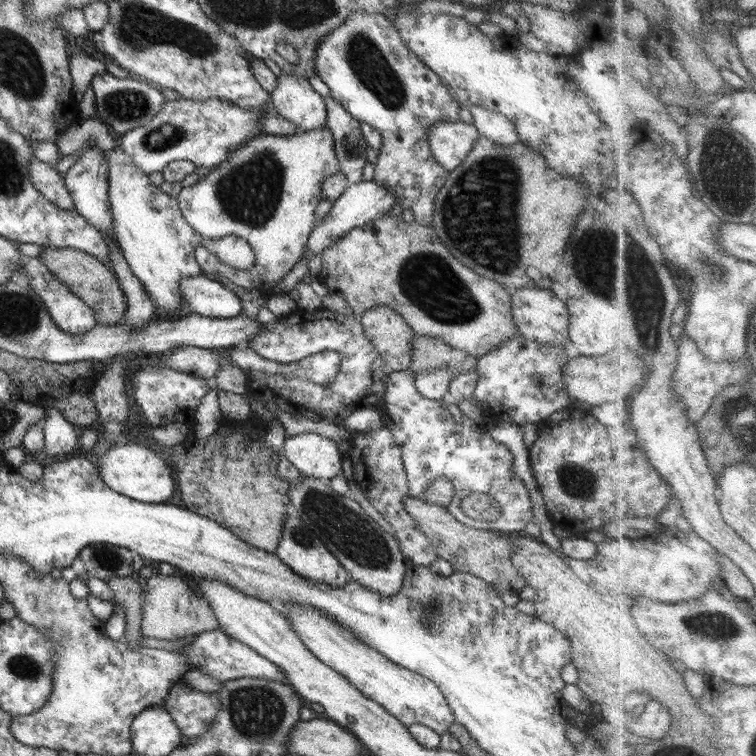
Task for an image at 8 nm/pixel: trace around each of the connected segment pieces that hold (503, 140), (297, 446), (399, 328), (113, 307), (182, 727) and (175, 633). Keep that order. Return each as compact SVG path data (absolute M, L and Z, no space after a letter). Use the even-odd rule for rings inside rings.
M478 106L468 107L476 131L499 146L513 146L519 142L519 135L510 120L499 113Z
M315 432L287 437L284 454L299 472L308 477L328 481L342 472L342 456L337 441Z
M382 305L364 311L359 317L368 340L390 370L413 368L411 342L417 333L404 322L404 317Z
M46 247L38 259L94 311L98 324L120 324L122 314L127 310L126 297L110 267L94 256L72 248Z
M180 678L170 689L162 707L172 716L185 743L200 738L212 727L220 710L220 699L215 692L198 692L188 687Z
M158 572L146 578L137 578L143 591L143 608L140 632L144 637L160 638L175 641L184 636L200 634L219 629L219 623L208 603L196 590L192 590L188 582L182 580L182 573L164 576Z

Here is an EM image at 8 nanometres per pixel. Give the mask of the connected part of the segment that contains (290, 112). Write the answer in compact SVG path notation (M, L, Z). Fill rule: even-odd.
M282 72L278 85L271 92L276 113L299 131L309 132L326 126L327 111L324 98L314 91L307 78L296 73Z

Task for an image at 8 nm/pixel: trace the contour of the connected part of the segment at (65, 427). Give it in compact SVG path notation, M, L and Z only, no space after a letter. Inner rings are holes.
M46 408L42 428L47 462L74 454L83 428L68 422L56 408Z

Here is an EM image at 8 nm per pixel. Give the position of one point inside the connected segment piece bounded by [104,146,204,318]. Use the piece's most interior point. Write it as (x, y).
(159, 245)

